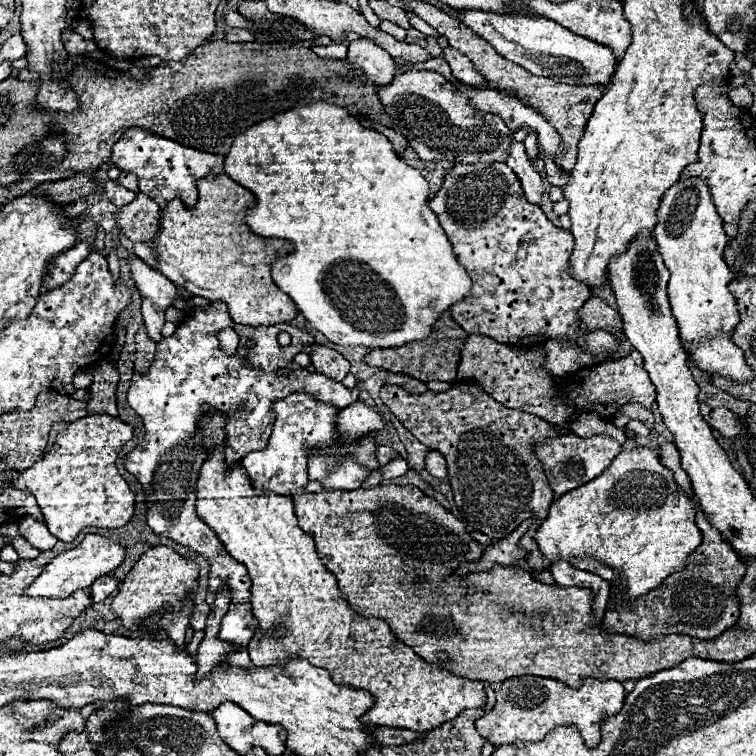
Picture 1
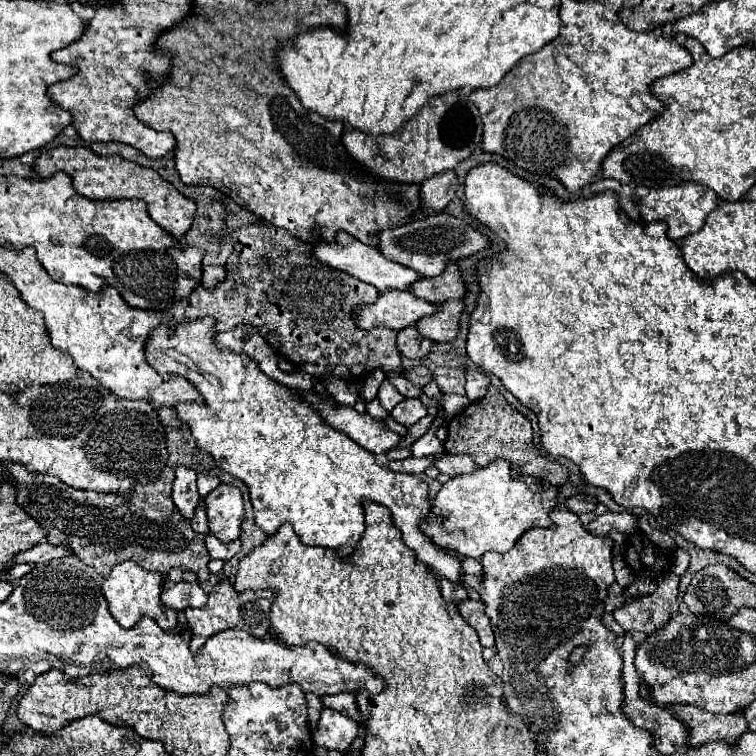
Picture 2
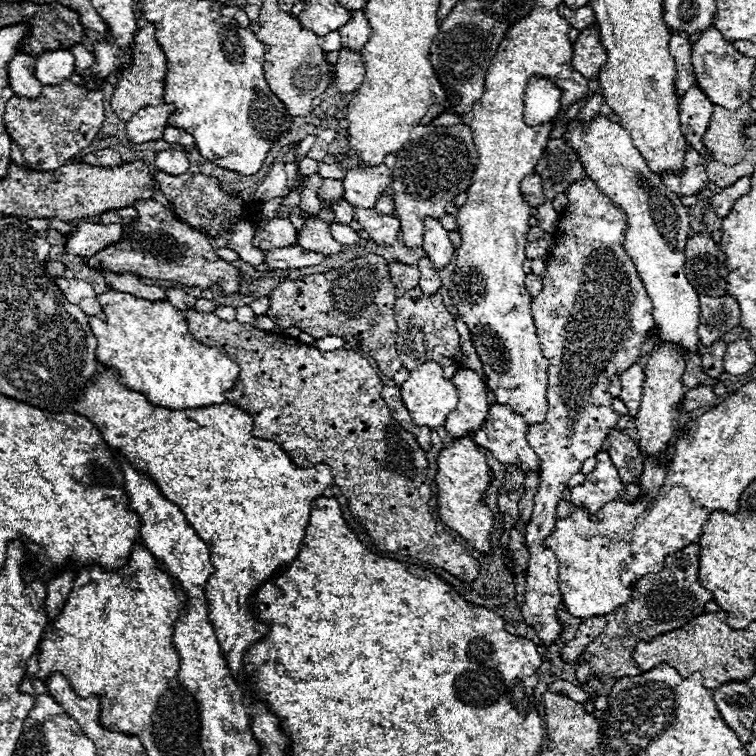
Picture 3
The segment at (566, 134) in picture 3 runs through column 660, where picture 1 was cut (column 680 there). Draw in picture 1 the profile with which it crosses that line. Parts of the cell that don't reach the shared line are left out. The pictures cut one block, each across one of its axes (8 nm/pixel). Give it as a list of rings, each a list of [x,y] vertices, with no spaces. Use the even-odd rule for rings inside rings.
[[[678,180],[666,194],[662,196],[662,204],[658,208],[658,224],[654,228],[654,238],[660,246],[660,254],[664,264],[670,270],[668,282],[668,300],[672,308],[672,316],[676,318],[678,332],[682,346],[688,352],[688,360],[694,368],[706,372],[708,376],[722,376],[732,382],[748,382],[754,378],[752,368],[748,368],[744,352],[732,342],[732,328],[738,324],[738,306],[734,296],[728,290],[728,284],[734,280],[734,274],[728,270],[726,262],[722,260],[724,246],[728,244],[728,236],[722,230],[722,218],[716,214],[710,188],[702,180]]]

